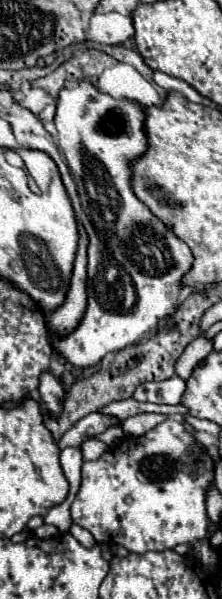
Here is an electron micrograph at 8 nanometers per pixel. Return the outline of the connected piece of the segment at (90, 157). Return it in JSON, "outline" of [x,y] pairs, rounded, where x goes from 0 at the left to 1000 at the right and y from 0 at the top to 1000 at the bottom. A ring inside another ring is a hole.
{"outline":[[[360,135],[324,152],[279,149],[252,175],[252,215],[261,242],[306,265],[306,279],[342,299],[369,346],[414,372],[396,409],[396,516],[360,543],[288,566],[234,559],[243,586],[279,589],[342,613],[405,613],[495,586],[541,586],[577,576],[613,576],[649,559],[730,546],[730,536],[784,529],[802,519],[802,492],[820,482],[820,462],[856,452],[874,429],[856,412],[775,389],[595,319],[595,272],[667,249],[667,229],[649,219],[658,189],[595,165],[514,165],[459,155],[405,135]]]}

